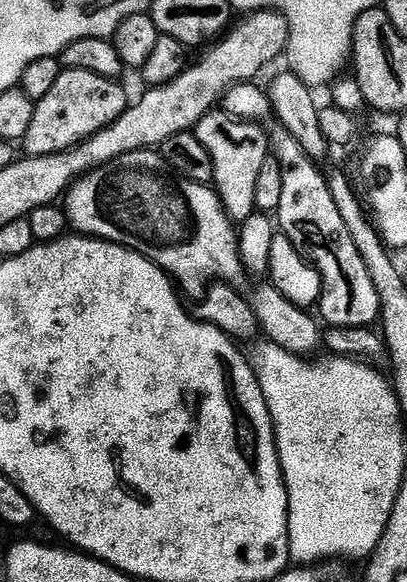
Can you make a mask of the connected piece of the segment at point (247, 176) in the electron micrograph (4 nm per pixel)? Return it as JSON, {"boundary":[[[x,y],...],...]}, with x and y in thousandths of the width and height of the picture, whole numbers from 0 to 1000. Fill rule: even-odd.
{"boundary":[[[528,189],[484,216],[486,242],[521,265],[526,280],[526,316],[545,356],[568,380],[592,381],[627,369],[629,304],[639,301],[639,285],[658,273],[658,235],[646,215],[612,213],[604,203],[568,199],[553,189]]]}

